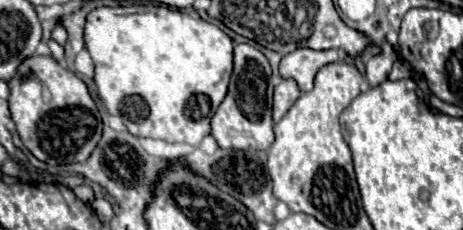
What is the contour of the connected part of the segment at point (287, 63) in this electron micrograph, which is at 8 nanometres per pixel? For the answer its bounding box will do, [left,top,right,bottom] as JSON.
[280,49,338,93]

